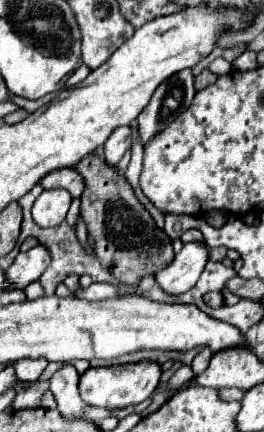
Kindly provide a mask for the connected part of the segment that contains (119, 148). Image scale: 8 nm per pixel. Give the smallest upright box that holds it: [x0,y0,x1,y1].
[105,125,133,165]

